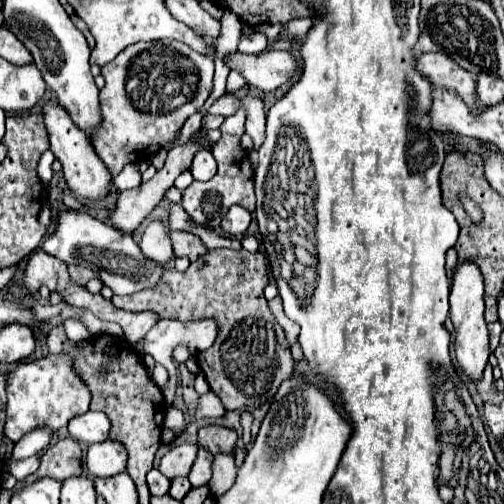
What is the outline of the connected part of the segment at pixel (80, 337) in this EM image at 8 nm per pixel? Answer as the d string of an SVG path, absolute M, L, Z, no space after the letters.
M66 319L63 327L67 337L71 341L73 342L88 341L94 337L94 335L92 335L80 321L75 321L75 324L70 323L72 323L72 321Z

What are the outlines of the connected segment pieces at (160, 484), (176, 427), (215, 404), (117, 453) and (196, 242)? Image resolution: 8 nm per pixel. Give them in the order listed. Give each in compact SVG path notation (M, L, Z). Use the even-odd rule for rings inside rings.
M154 468L148 474L148 486L150 486L150 494L152 496L162 496L162 494L168 494L170 480L164 474L160 474L160 470Z
M168 408L166 410L166 418L164 418L164 428L170 428L176 436L180 436L184 432L184 428L186 428L182 412L174 410L174 408Z
M210 390L206 392L204 396L200 396L198 400L198 406L196 406L196 412L194 416L200 420L200 418L220 418L226 414L226 408L222 406L220 398Z
M104 440L88 448L86 468L96 478L110 478L126 470L126 456L126 448L120 442Z
M170 232L172 238L172 246L174 246L174 254L176 256L186 256L190 262L196 262L198 258L202 258L208 250L202 244L202 240L196 234L190 232Z

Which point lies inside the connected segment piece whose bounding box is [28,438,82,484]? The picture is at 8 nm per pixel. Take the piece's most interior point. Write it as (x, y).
(62, 460)

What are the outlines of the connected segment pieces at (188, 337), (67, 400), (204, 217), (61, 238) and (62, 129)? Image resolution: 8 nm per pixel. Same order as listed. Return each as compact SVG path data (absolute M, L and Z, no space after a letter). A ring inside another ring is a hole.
M204 318L204 320L194 320L194 322L180 322L180 320L158 320L154 324L154 328L144 336L144 352L150 354L158 364L164 366L169 374L169 379L166 384L166 389L163 391L163 396L168 406L172 405L177 388L177 366L174 365L174 359L172 353L176 346L184 344L192 356L208 350L214 340L216 340L216 334L218 334L218 322L216 320L210 320L210 318Z
M50 354L46 358L24 362L14 372L8 374L8 408L6 408L6 426L4 434L12 442L18 442L24 434L34 430L36 426L50 426L58 430L66 426L74 416L88 412L90 406L90 390L78 378L72 368L72 358L66 354Z
M240 108L236 114L232 114L232 116L228 116L224 120L224 124L220 128L222 130L222 138L212 148L212 154L214 154L216 164L218 164L216 176L210 178L208 182L192 182L184 190L184 198L182 198L184 210L192 216L192 220L196 224L202 224L202 226L206 226L210 230L220 226L224 214L234 204L246 208L248 212L254 212L254 208L256 208L252 164L248 160L248 152L242 150L242 146L240 146L240 138L244 134L244 120L246 120L246 110L244 108Z
M74 210L60 214L56 232L42 242L42 250L64 264L78 264L98 272L100 280L118 296L130 296L140 290L154 288L166 270L142 254L132 234L122 234L118 228L100 222L90 214L78 214Z
M52 96L52 100L48 100L44 104L44 122L46 122L48 134L50 134L50 150L62 162L66 184L74 192L74 196L88 198L88 200L104 198L110 190L112 174L108 172L104 162L100 158L96 158L96 152L94 152L94 146L90 144L90 140L82 134L82 130L78 130L74 126L74 122L70 122L70 116L66 116L66 110L62 110L58 106L54 96Z

